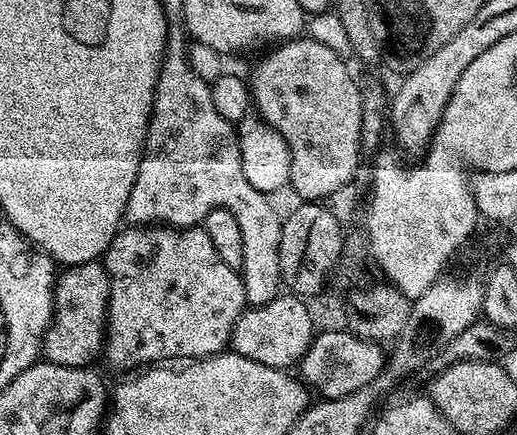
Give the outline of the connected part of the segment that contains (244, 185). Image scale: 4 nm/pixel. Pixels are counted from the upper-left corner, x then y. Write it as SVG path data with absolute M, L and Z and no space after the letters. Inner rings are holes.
M171 23L168 28L168 39L166 42L166 54L162 57L162 69L158 75L158 81L154 87L154 105L150 111L150 125L146 131L146 147L142 149L142 161L140 170L136 174L136 182L132 182L132 194L128 194L128 206L126 207L125 219L134 226L169 226L172 228L192 228L199 223L200 214L205 214L223 208L232 210L232 215L236 217L236 222L240 222L240 230L244 234L244 262L240 269L240 275L246 285L246 302L249 307L259 308L268 302L272 302L283 291L284 285L280 274L280 234L282 233L283 217L278 216L274 209L274 204L246 177L248 165L243 160L243 145L240 143L239 133L234 133L235 125L230 120L217 113L212 100L211 85L196 70L192 70L188 55L188 36L181 23Z

